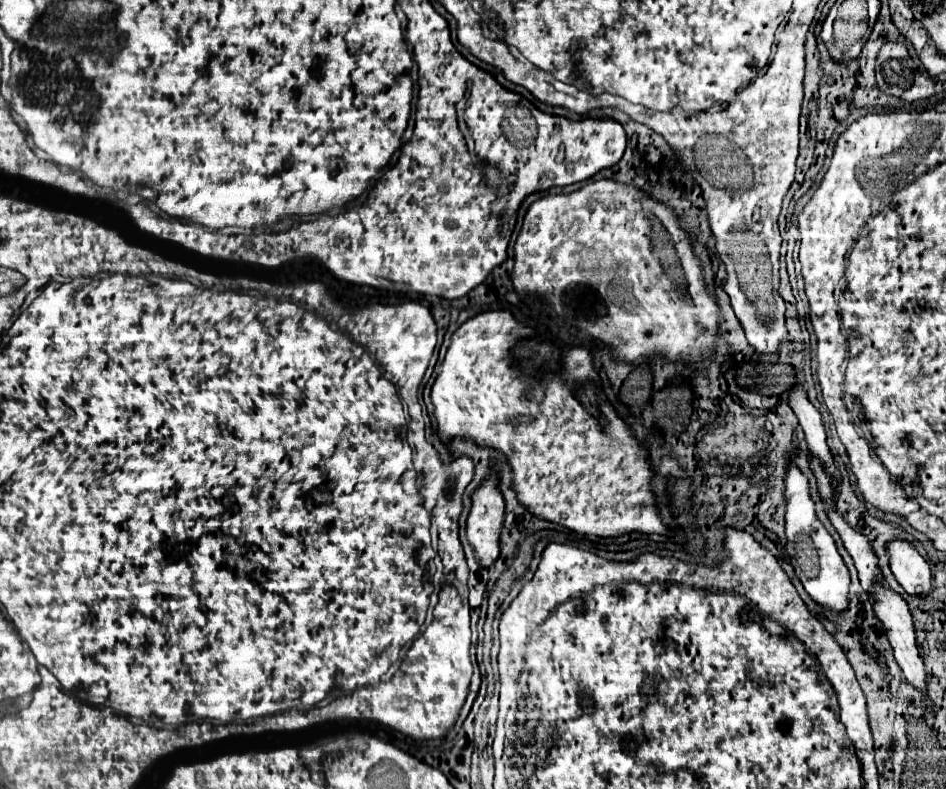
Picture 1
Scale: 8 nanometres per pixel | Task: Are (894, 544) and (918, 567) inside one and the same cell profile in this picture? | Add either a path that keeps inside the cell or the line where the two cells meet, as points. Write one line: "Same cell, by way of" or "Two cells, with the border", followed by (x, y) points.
Same cell, by way of (905, 558)

